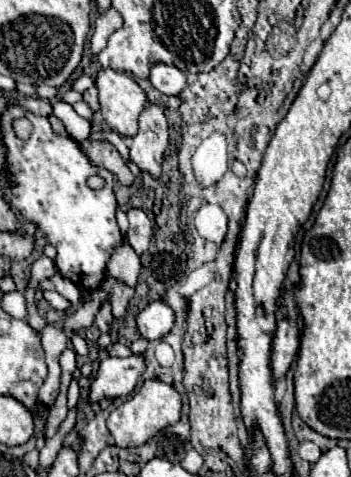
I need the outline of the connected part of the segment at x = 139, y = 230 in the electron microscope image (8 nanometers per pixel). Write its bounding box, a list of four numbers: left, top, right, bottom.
[126,208,152,254]

